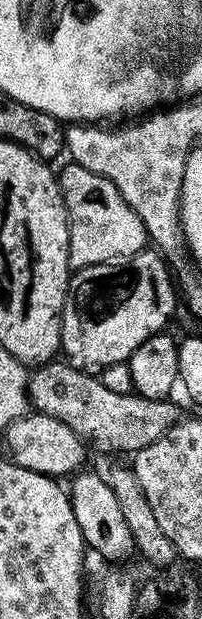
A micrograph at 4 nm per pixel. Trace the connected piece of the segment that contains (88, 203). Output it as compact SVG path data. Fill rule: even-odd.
M73 162L60 172L58 184L66 203L66 213L70 219L70 266L77 270L108 264L137 256L147 247L148 237L144 222L124 202L120 190L108 178L84 170L84 166Z

